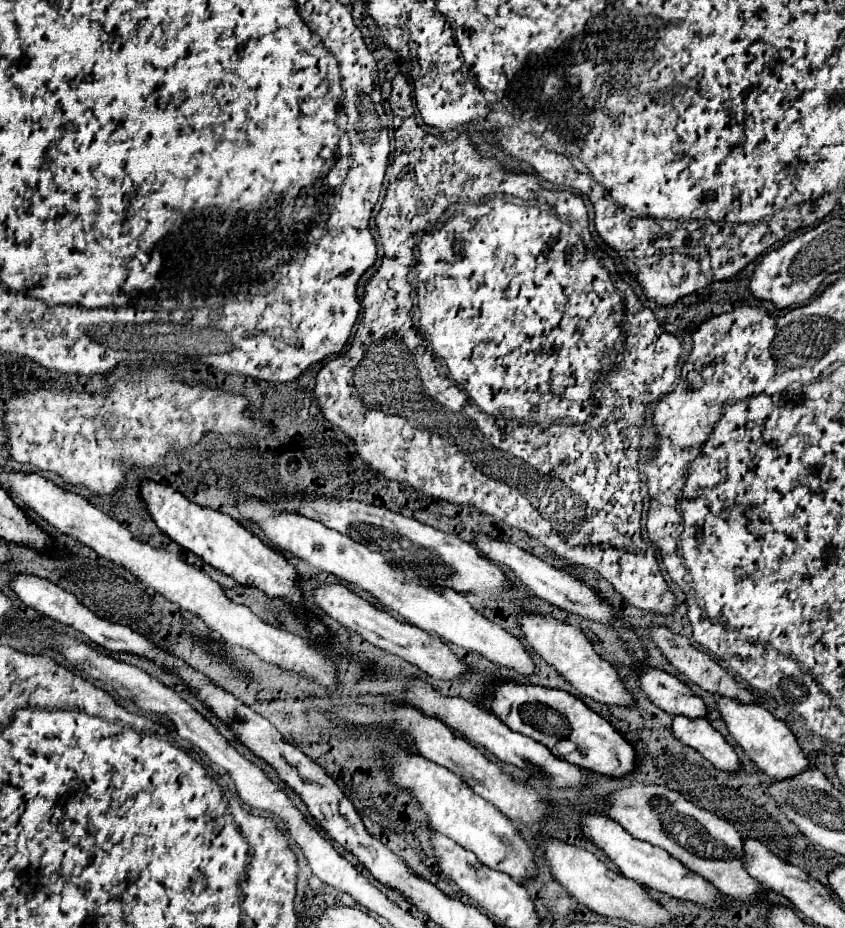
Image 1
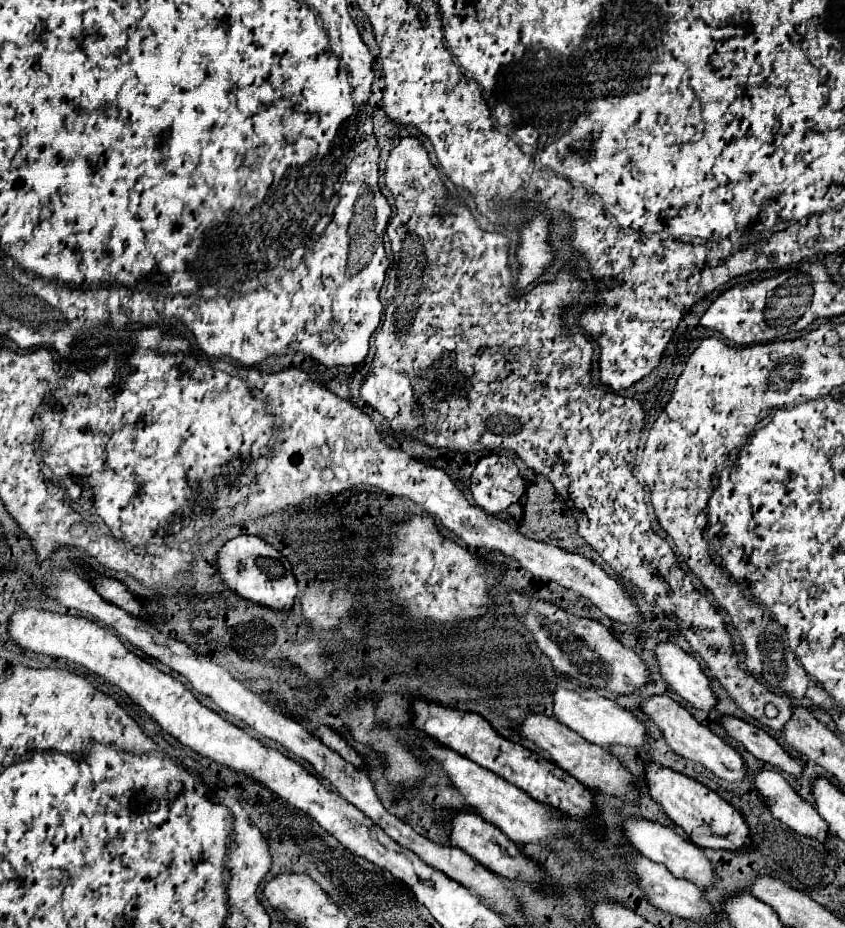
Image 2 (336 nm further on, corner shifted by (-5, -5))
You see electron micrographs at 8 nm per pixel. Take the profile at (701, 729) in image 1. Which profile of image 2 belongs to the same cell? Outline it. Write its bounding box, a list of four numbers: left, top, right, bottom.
[755,769,829,843]

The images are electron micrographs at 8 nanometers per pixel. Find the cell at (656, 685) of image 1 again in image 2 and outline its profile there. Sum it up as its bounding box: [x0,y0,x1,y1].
[723,717,803,779]

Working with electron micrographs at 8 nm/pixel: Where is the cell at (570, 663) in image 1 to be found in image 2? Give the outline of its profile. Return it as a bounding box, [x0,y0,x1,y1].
[643,695,745,783]

